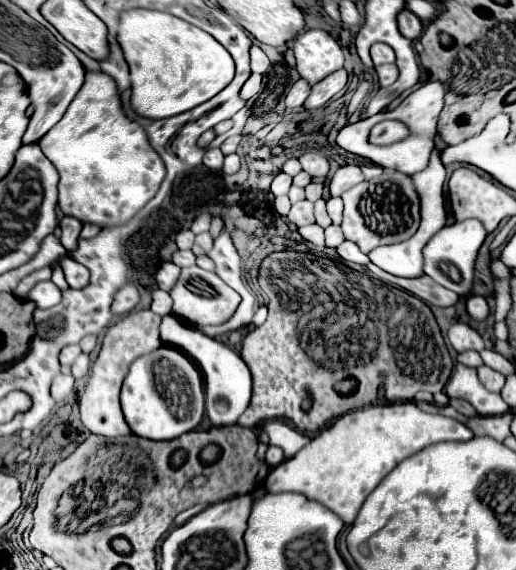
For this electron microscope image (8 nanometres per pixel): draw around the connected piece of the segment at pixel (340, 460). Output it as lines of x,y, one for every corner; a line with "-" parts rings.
414,402
372,404
342,414
330,428
324,428
316,438
312,438
296,456
272,468
264,486
268,492
304,494
306,498
330,508
346,526
350,526
366,496
404,458
436,442
472,438
474,434
466,424
440,414
422,412

